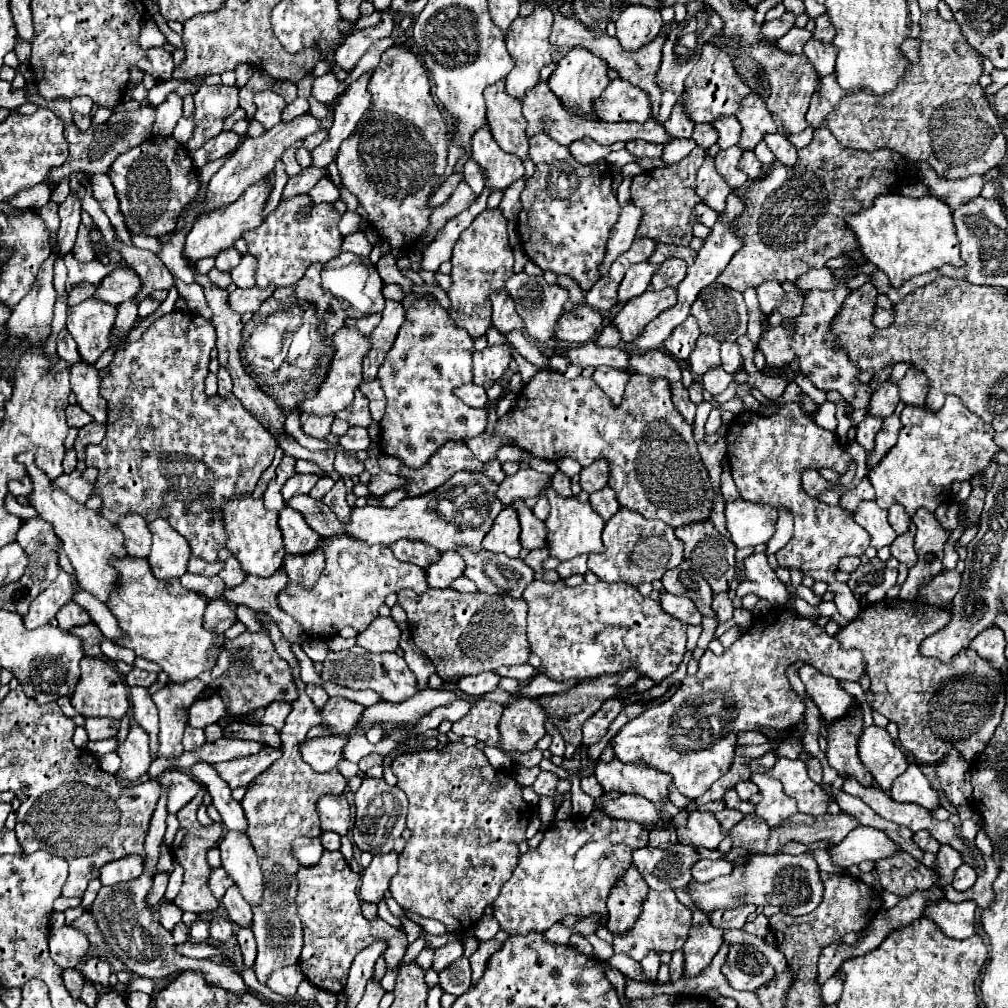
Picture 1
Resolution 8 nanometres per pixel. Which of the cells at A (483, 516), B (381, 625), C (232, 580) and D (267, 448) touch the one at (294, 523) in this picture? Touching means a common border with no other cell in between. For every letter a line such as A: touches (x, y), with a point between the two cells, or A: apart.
A: touches (305, 521)
B: apart
C: apart
D: apart

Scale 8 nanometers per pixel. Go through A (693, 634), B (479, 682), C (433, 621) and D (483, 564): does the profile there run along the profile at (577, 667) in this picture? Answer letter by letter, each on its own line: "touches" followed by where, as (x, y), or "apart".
A: touches (685, 636)
B: apart
C: touches (525, 624)
D: touches (525, 589)

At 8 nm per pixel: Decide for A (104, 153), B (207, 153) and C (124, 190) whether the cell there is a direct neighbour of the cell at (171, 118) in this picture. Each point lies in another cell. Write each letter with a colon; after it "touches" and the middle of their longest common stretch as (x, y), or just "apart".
A: touches (153, 121)
B: apart
C: touches (161, 136)

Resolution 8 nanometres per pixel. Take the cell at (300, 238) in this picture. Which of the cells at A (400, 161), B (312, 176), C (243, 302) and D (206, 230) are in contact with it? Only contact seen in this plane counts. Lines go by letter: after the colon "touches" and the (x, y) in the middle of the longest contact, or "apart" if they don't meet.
A: apart
B: touches (294, 195)
C: touches (267, 285)
D: touches (252, 228)

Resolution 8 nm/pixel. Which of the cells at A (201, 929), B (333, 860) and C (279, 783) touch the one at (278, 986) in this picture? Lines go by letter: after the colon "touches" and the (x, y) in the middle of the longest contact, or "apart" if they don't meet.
A: apart
B: touches (301, 970)
C: touches (279, 968)

